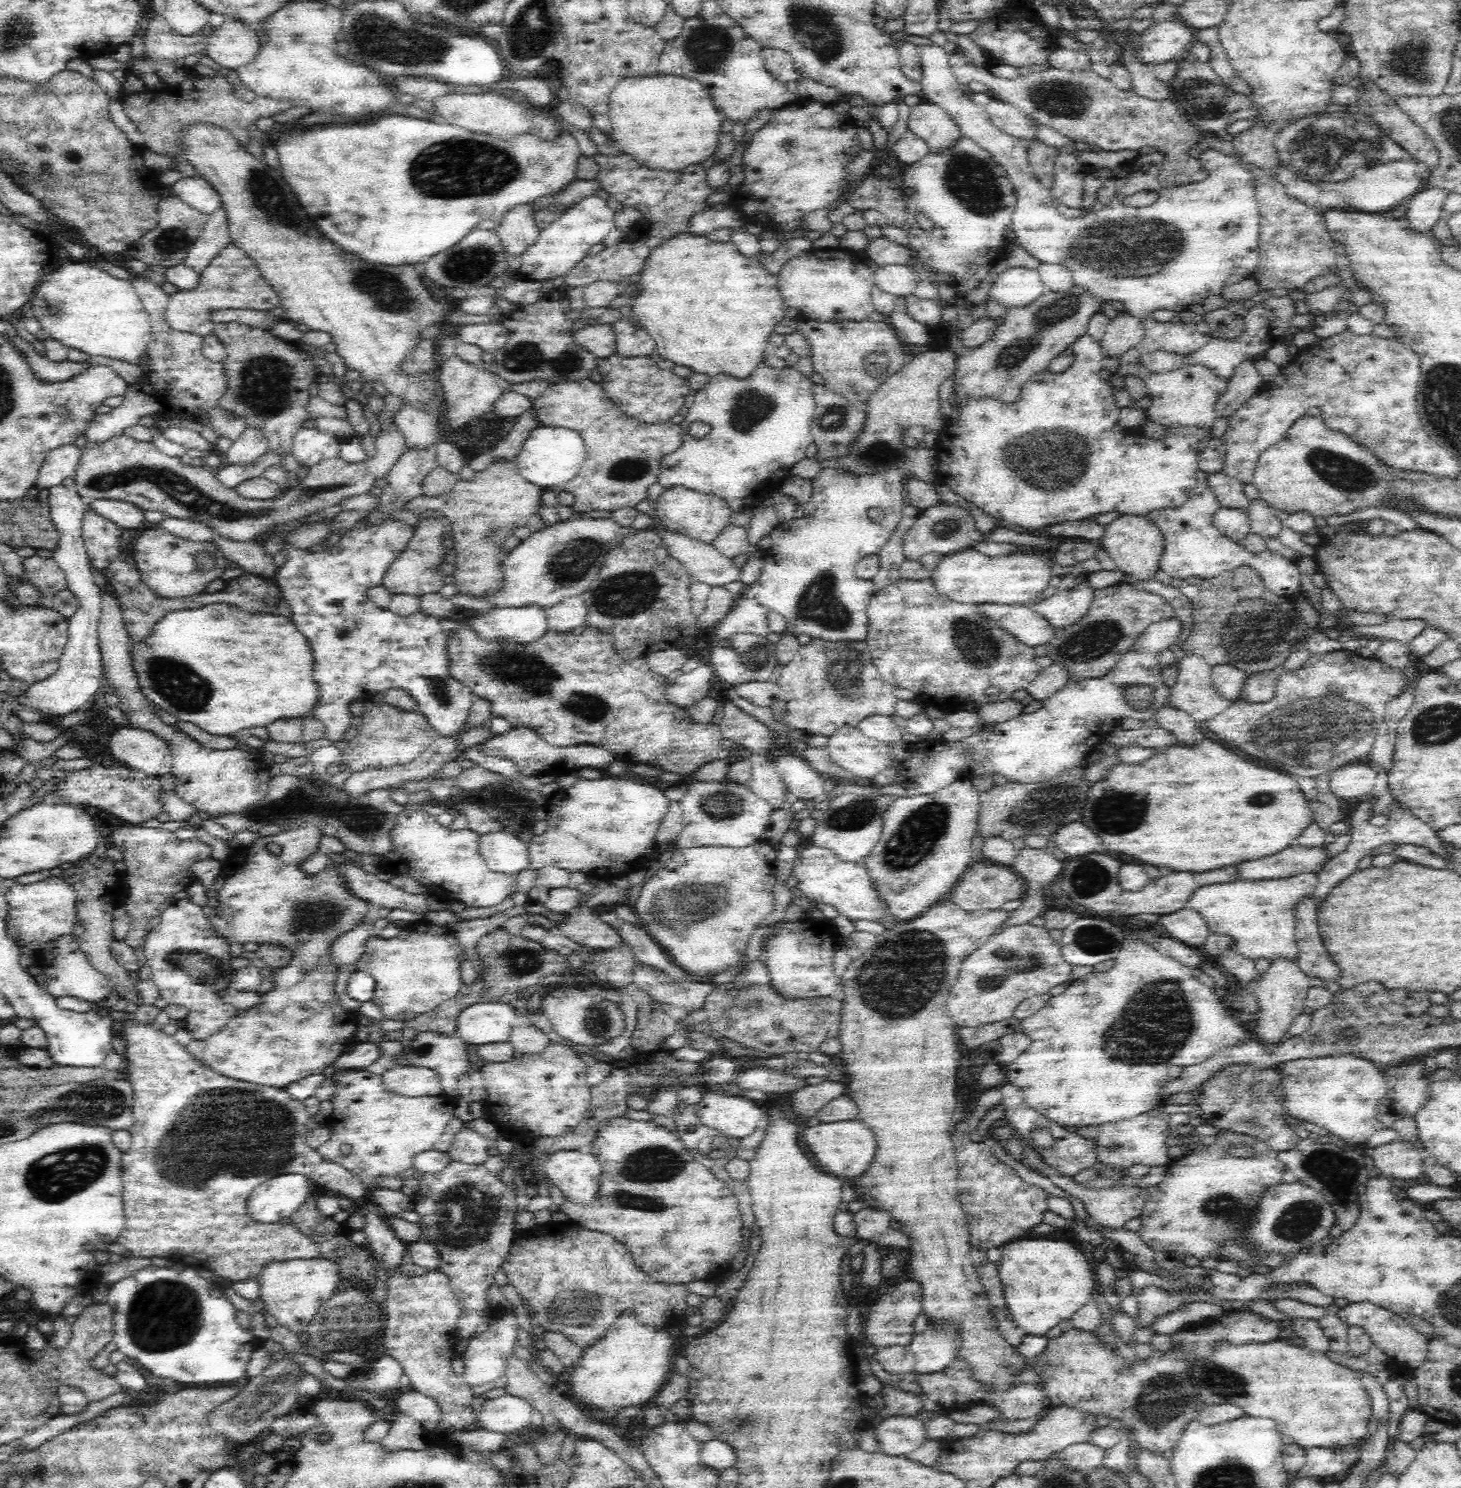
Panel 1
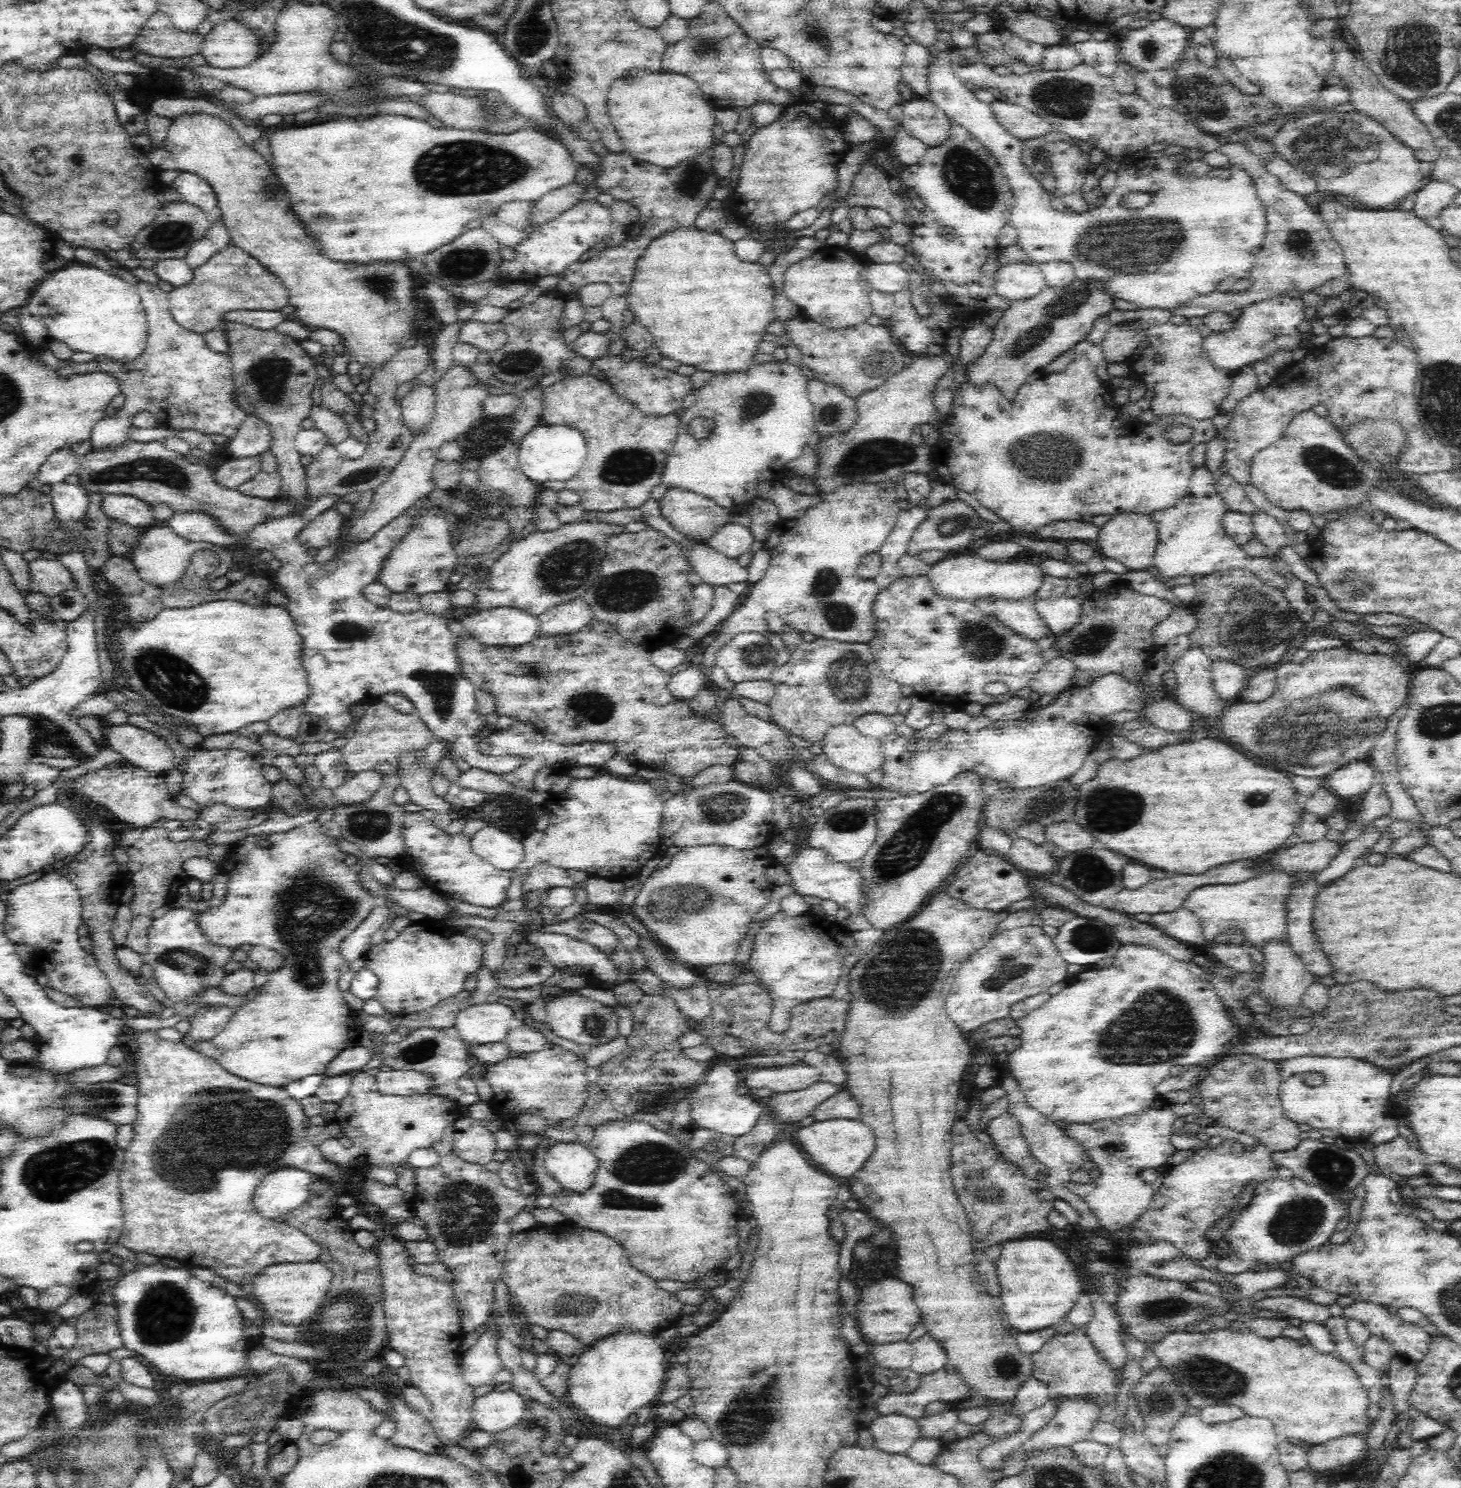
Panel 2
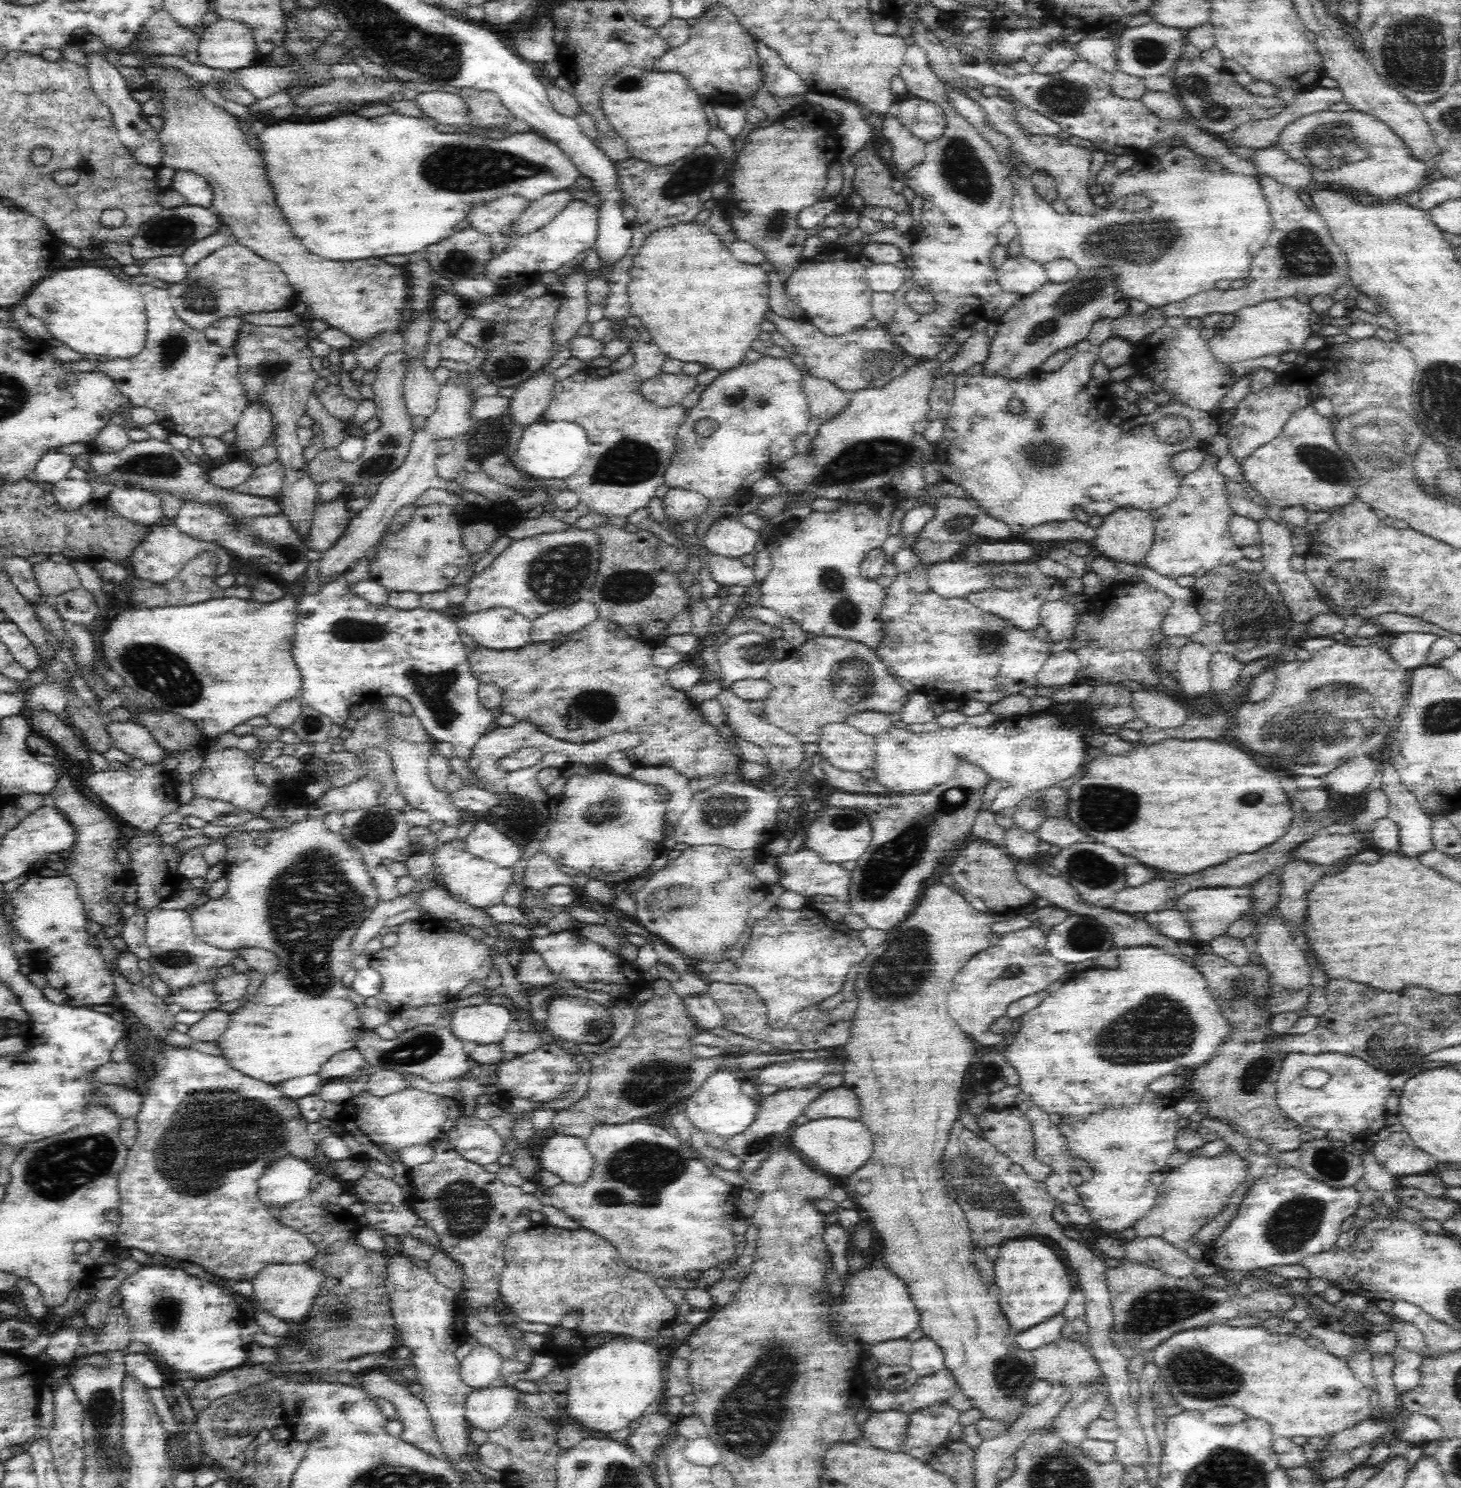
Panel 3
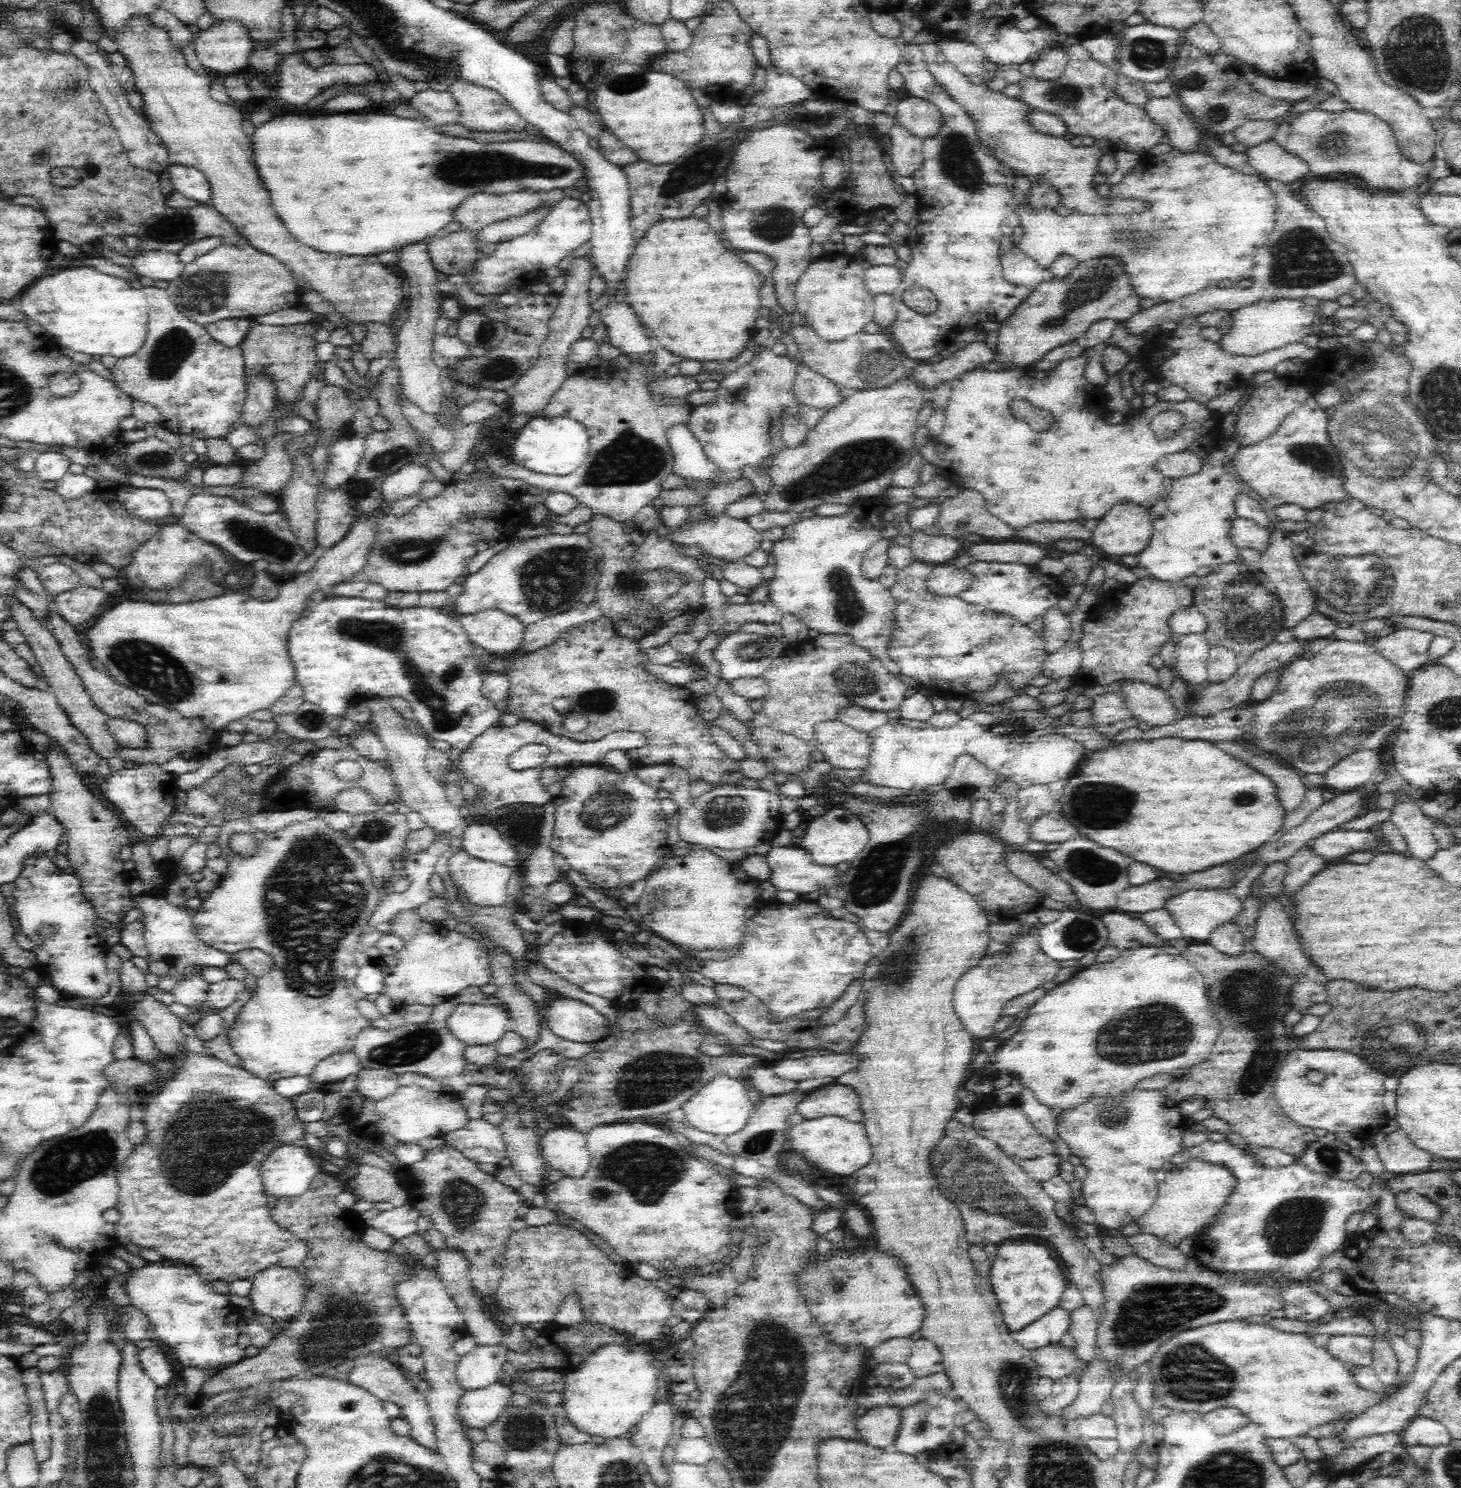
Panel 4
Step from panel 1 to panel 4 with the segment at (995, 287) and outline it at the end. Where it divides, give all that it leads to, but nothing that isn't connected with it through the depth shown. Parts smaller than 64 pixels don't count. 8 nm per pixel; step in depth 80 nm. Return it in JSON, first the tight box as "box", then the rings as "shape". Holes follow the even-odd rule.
{"box":[1001,248,1052,290],"shape":[[[1012,248],[1001,258],[1004,281],[1032,290],[1041,282],[1052,279],[1048,269],[1042,268],[1032,258],[1026,257],[1018,248]]]}

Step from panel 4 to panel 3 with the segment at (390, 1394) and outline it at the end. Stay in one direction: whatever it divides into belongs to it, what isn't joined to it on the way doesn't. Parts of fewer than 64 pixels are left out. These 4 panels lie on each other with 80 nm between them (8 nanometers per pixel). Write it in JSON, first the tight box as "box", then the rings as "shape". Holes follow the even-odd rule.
{"box":[357,1369,449,1460],"shape":[[[370,1369],[365,1372],[360,1372],[357,1374],[361,1376],[363,1387],[367,1394],[370,1396],[380,1396],[380,1398],[386,1398],[388,1402],[394,1404],[395,1412],[398,1413],[398,1420],[402,1423],[402,1432],[400,1432],[400,1439],[406,1441],[410,1445],[426,1453],[430,1453],[432,1456],[438,1457],[439,1459],[449,1460],[442,1450],[441,1444],[435,1435],[432,1421],[430,1420],[430,1415],[426,1405],[423,1401],[420,1401],[418,1397],[414,1397],[406,1384],[399,1384],[394,1380],[394,1377],[390,1370],[384,1369]]]}

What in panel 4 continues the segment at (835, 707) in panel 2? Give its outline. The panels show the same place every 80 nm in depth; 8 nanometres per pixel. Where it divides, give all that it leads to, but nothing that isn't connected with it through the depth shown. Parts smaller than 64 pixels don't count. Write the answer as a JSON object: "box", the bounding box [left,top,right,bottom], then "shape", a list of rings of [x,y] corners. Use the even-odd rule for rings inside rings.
{"box":[753,635,908,745],"shape":[[[822,635],[802,645],[791,645],[762,676],[769,684],[763,707],[753,716],[754,725],[771,727],[813,745],[818,724],[836,721],[843,708],[860,707],[881,713],[899,710],[908,687],[890,675],[882,661],[846,635]]]}

